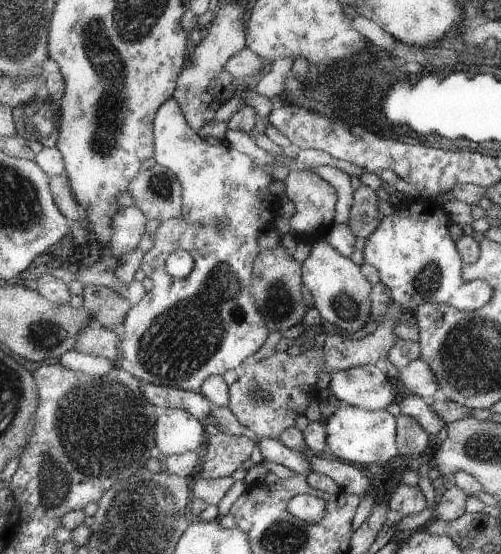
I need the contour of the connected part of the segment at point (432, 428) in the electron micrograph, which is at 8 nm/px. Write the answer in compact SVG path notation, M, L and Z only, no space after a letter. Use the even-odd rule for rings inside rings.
M418 396L399 397L395 402L400 408L400 414L414 418L429 434L439 433L443 427L448 429L448 424L438 417L433 410L432 402L434 399L425 399Z

